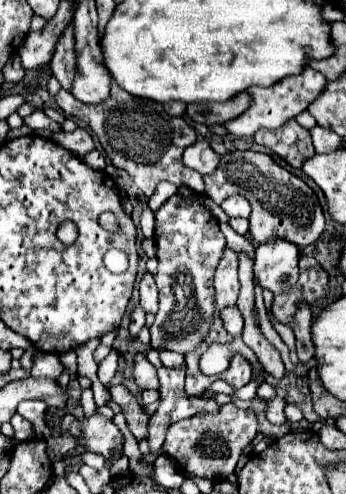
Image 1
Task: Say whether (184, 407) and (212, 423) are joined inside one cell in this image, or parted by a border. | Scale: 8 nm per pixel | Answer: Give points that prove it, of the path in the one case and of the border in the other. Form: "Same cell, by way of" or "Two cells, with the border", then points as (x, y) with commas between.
Two cells, with the border (161, 449), (164, 445), (168, 428), (174, 422), (203, 413), (217, 414), (221, 411), (221, 406)

